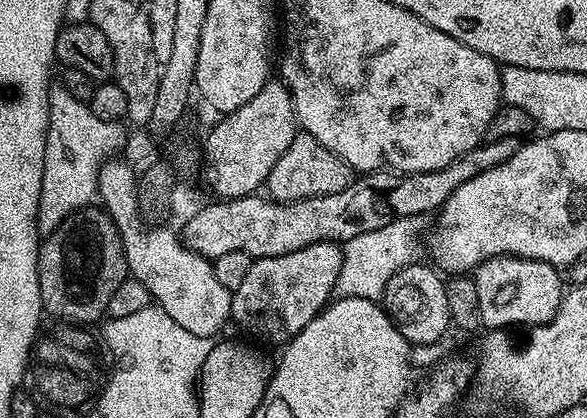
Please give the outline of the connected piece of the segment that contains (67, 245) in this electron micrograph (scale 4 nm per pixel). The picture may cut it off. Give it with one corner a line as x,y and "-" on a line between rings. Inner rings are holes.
92,205
72,211
63,224
42,240
39,248
39,288
44,312
48,316
60,315
60,320
70,321
75,325
91,325
94,319
104,318
109,297
113,297
117,285
129,277
127,258
123,252
123,242
119,230
106,210

